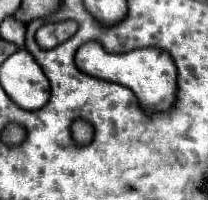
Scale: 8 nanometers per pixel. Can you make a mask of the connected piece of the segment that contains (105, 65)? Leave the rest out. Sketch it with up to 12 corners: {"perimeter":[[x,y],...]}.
{"perimeter":[[156,48],[76,52],[88,76],[130,88],[142,110],[176,104],[176,64]]}

